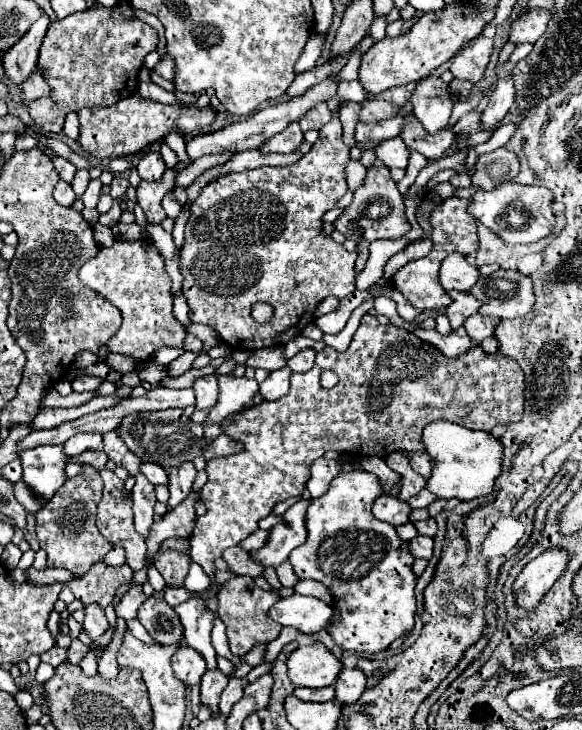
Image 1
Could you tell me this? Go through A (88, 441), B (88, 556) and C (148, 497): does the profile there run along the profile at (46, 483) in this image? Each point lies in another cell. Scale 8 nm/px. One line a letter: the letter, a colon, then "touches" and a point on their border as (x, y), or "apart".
A: touches (64, 451)
B: touches (56, 491)
C: apart

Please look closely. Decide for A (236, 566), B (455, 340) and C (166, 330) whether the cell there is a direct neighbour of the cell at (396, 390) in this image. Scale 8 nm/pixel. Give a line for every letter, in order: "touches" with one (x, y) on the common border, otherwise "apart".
A: touches (228, 547)
B: touches (440, 350)
C: apart

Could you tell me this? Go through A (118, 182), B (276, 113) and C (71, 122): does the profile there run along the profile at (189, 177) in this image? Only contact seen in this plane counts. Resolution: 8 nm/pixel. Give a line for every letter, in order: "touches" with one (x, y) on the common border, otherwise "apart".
A: apart
B: touches (214, 154)
C: apart

